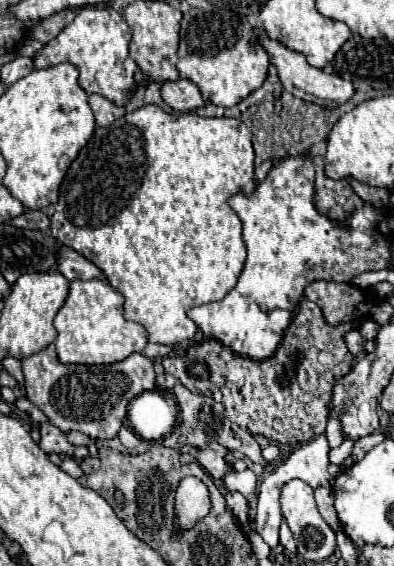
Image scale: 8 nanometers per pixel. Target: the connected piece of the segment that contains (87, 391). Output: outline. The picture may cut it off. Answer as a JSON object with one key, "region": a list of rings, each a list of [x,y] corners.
{"region":[[[53,346],[21,360],[25,374],[27,398],[39,406],[49,422],[59,430],[79,430],[95,440],[115,438],[123,426],[127,404],[141,392],[155,388],[153,362],[143,354],[131,354],[129,358],[109,366],[83,366],[61,364]]]}

